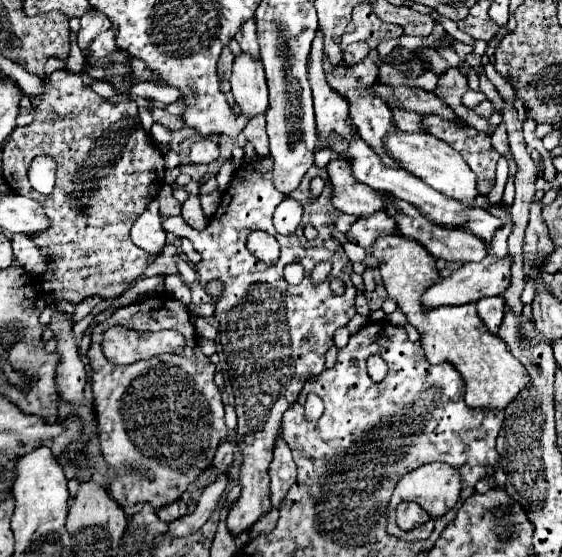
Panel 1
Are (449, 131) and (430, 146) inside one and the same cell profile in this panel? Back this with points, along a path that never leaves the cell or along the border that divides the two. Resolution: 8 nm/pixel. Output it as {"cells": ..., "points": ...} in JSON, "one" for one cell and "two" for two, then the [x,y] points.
{"cells":"two","points":[[426,132],[450,144],[458,153],[462,154],[465,162],[476,174],[478,194]]}

